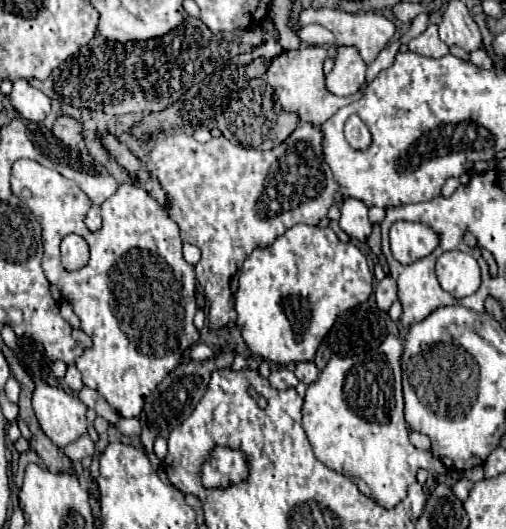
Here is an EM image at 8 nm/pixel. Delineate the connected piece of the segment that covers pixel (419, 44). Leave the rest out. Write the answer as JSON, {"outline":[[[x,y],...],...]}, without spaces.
{"outline":[[[430,23],[428,29],[420,37],[412,39],[408,43],[408,47],[410,47],[412,53],[426,55],[426,57],[442,57],[442,55],[448,53],[448,45],[444,41],[440,41],[438,27],[434,23]]]}

